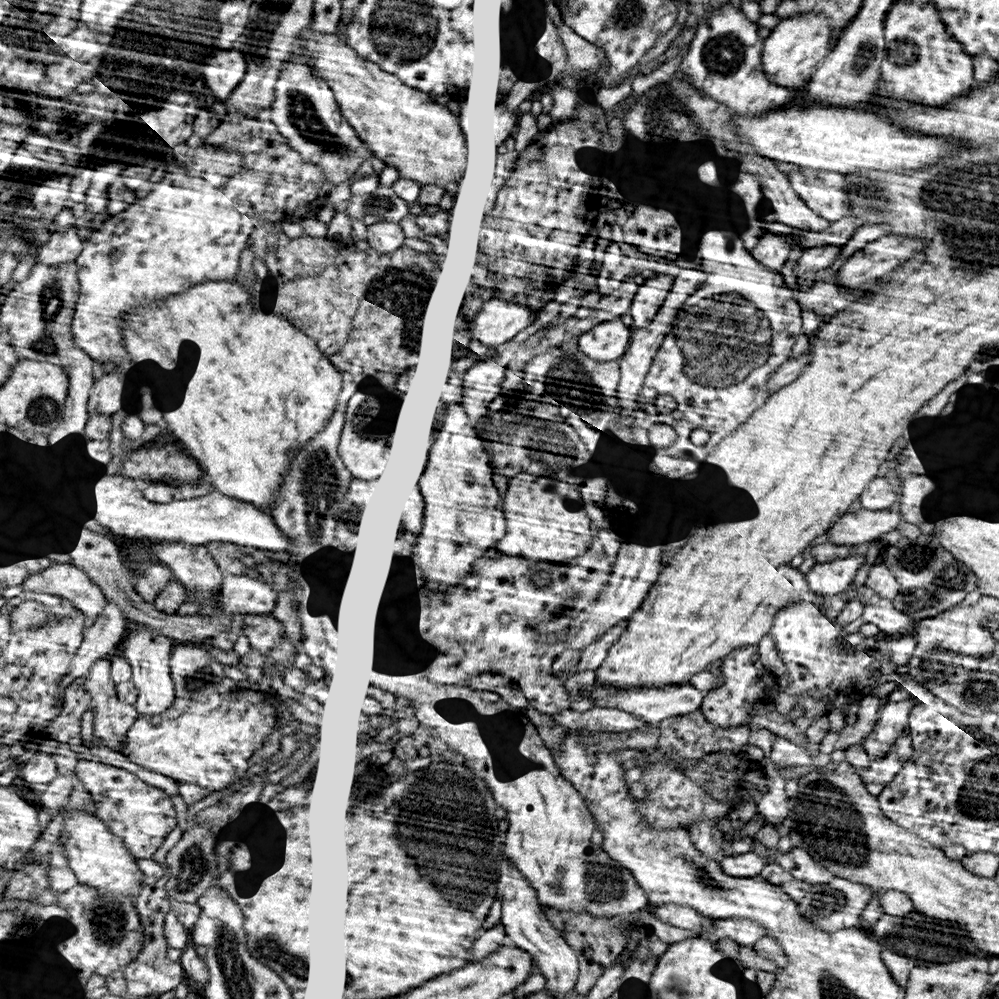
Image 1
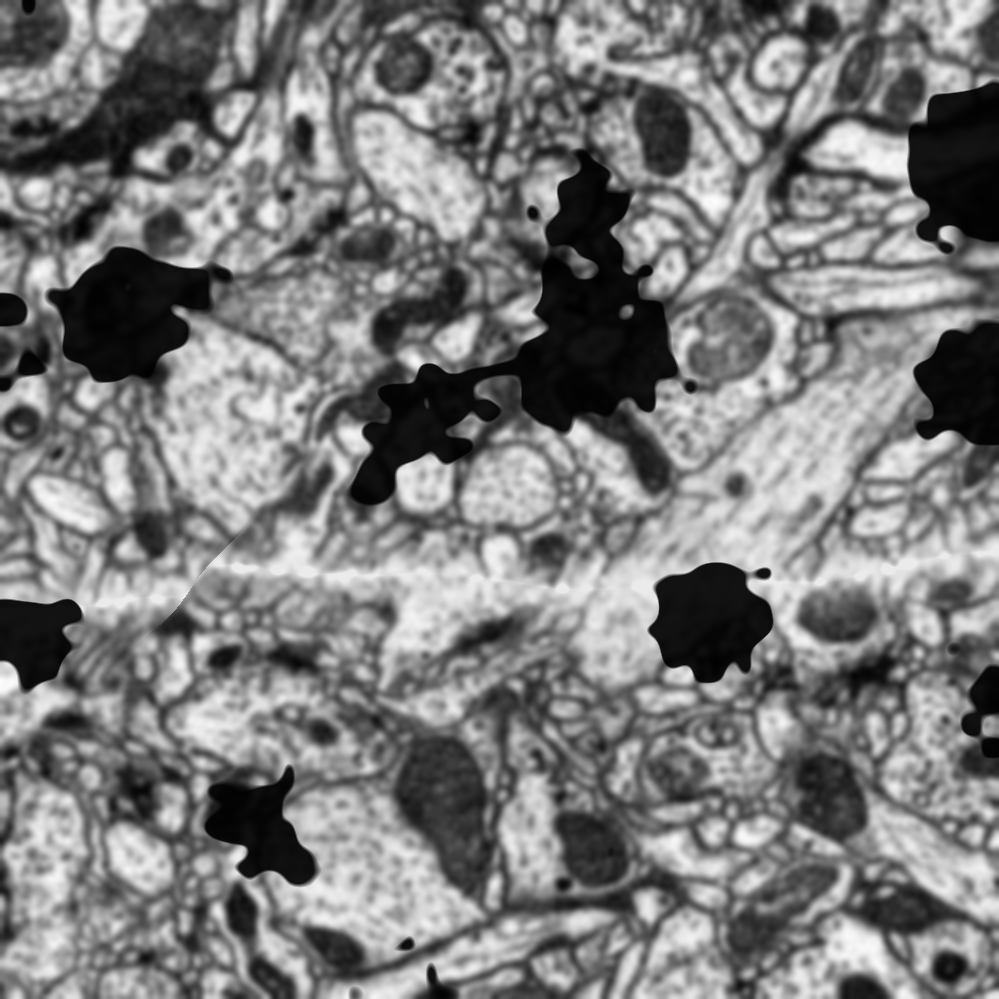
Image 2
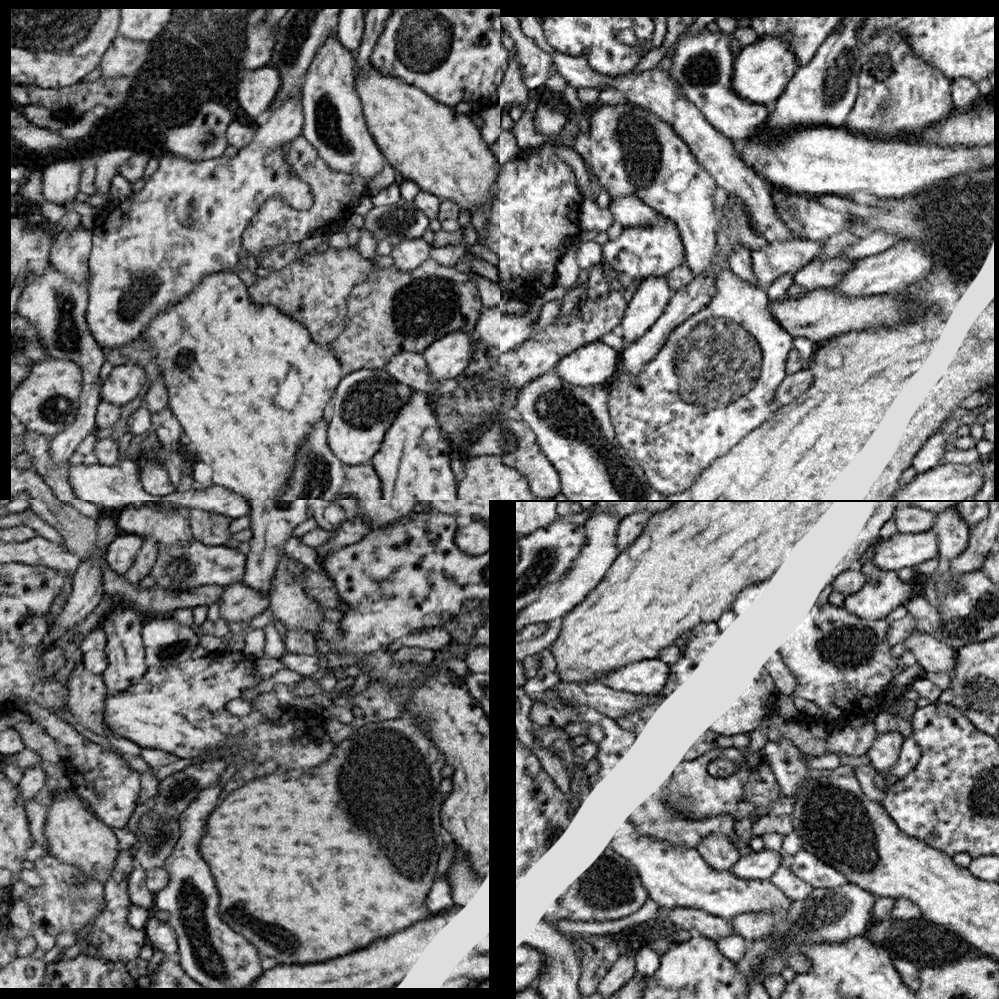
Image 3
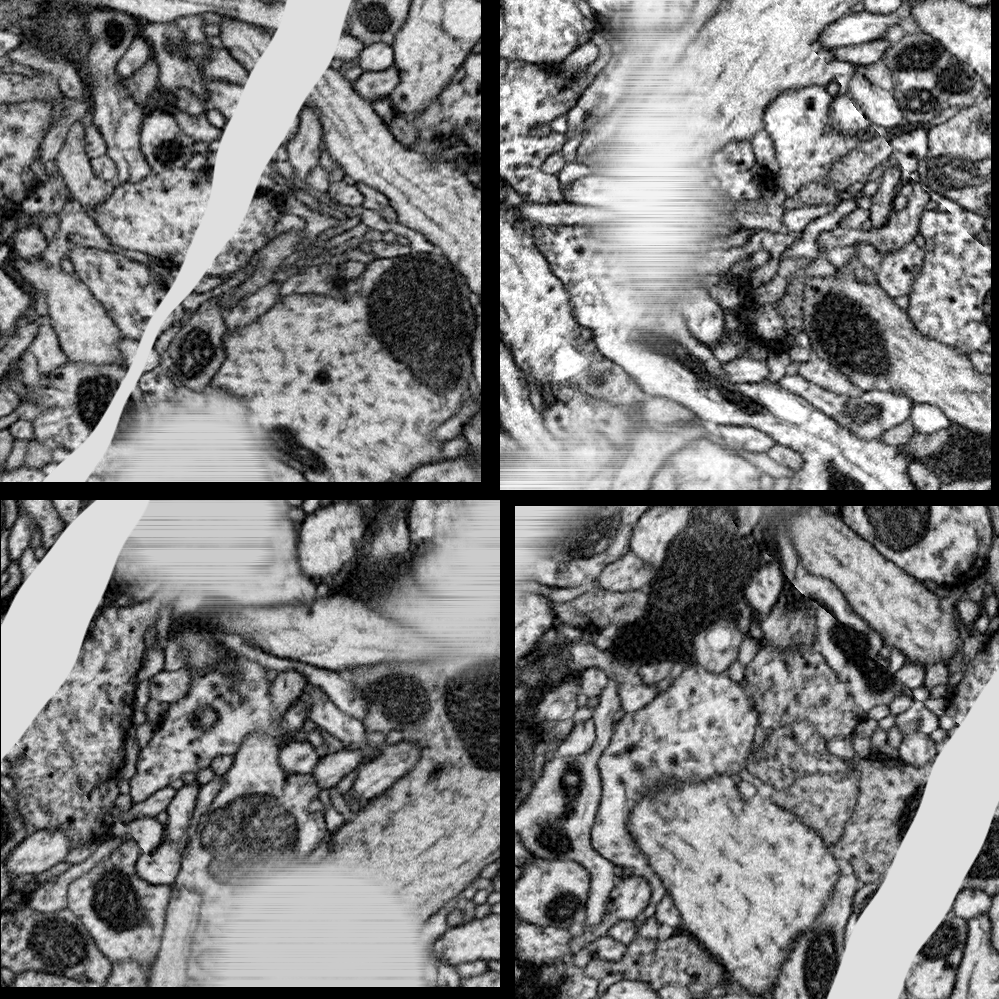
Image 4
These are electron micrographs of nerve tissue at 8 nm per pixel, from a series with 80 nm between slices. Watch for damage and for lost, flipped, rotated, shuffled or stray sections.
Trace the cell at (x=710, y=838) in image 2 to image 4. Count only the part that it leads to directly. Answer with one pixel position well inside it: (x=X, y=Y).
(x=695, y=305)

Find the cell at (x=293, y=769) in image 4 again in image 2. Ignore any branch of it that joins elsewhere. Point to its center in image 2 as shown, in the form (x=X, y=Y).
(x=790, y=236)

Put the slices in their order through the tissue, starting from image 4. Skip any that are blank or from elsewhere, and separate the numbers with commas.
4, 1, 3, 2

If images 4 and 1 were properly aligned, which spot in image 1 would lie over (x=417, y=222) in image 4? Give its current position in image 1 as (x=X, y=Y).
(x=437, y=733)

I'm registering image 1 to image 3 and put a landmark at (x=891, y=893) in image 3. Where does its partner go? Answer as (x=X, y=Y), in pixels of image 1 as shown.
(x=880, y=890)

